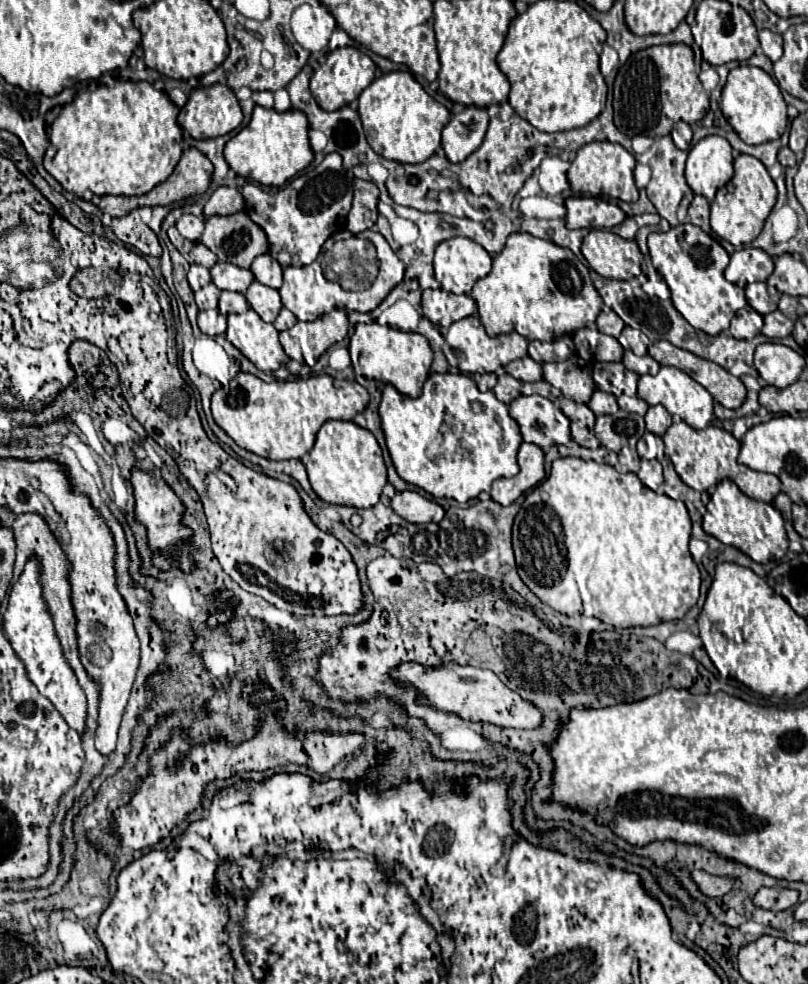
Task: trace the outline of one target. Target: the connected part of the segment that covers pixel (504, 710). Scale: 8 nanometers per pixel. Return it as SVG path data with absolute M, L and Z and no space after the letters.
M410 662L398 666L398 670L394 672L394 680L398 680L400 684L414 684L420 694L420 704L454 712L464 720L482 720L504 728L540 728L542 724L542 710L534 708L534 704L530 704L528 700L522 700L522 696L502 684L492 670L460 666L456 662L448 662L438 668L424 668L420 664Z

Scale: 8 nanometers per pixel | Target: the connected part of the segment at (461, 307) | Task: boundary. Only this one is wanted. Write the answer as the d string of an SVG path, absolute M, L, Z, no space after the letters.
M424 290L421 306L424 316L442 328L476 312L476 302L470 296L456 296L444 290Z

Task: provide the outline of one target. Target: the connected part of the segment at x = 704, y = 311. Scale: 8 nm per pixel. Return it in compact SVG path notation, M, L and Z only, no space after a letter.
M680 224L668 232L652 232L648 236L648 250L654 268L666 280L674 308L696 328L710 336L726 332L732 316L746 306L744 290L724 278L730 262L728 252L710 234L694 224Z

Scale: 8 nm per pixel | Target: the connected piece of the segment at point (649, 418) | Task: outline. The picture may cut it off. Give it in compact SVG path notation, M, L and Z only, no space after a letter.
M650 406L644 420L646 420L646 430L656 436L664 436L668 426L672 424L672 416L664 406Z

